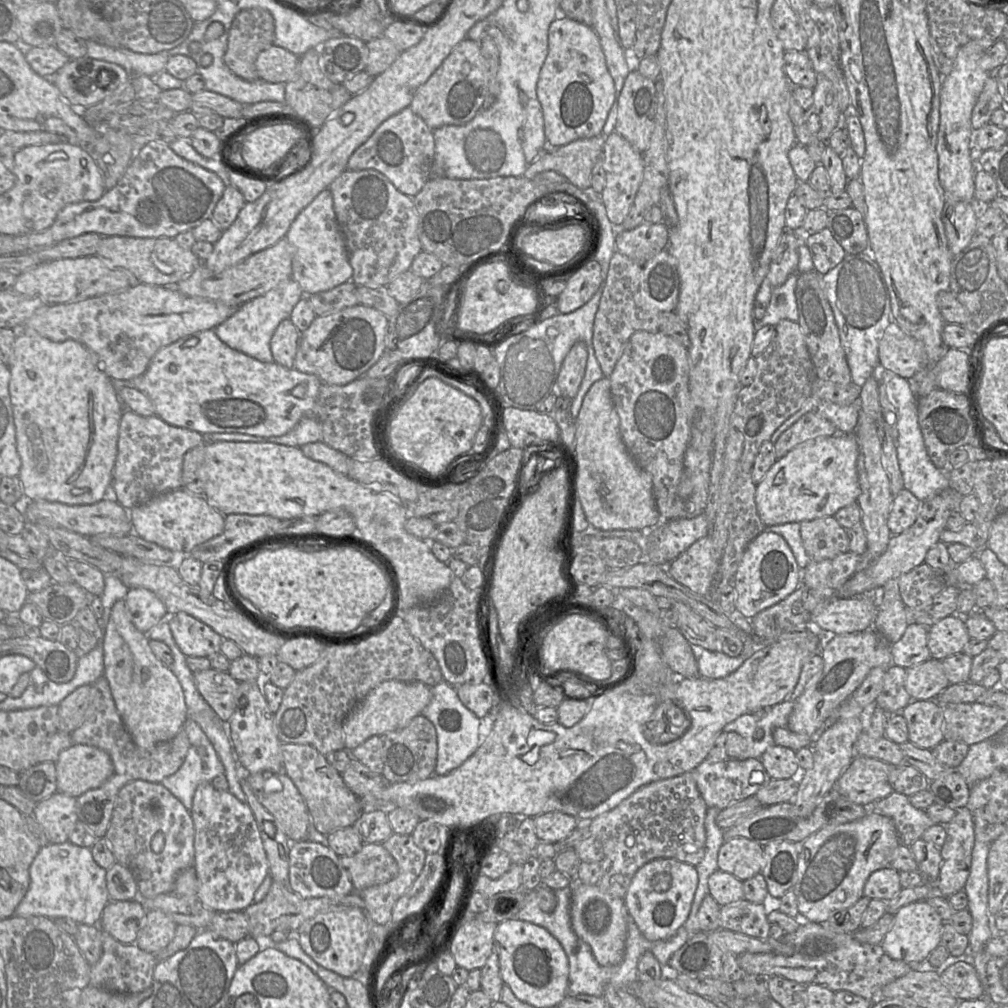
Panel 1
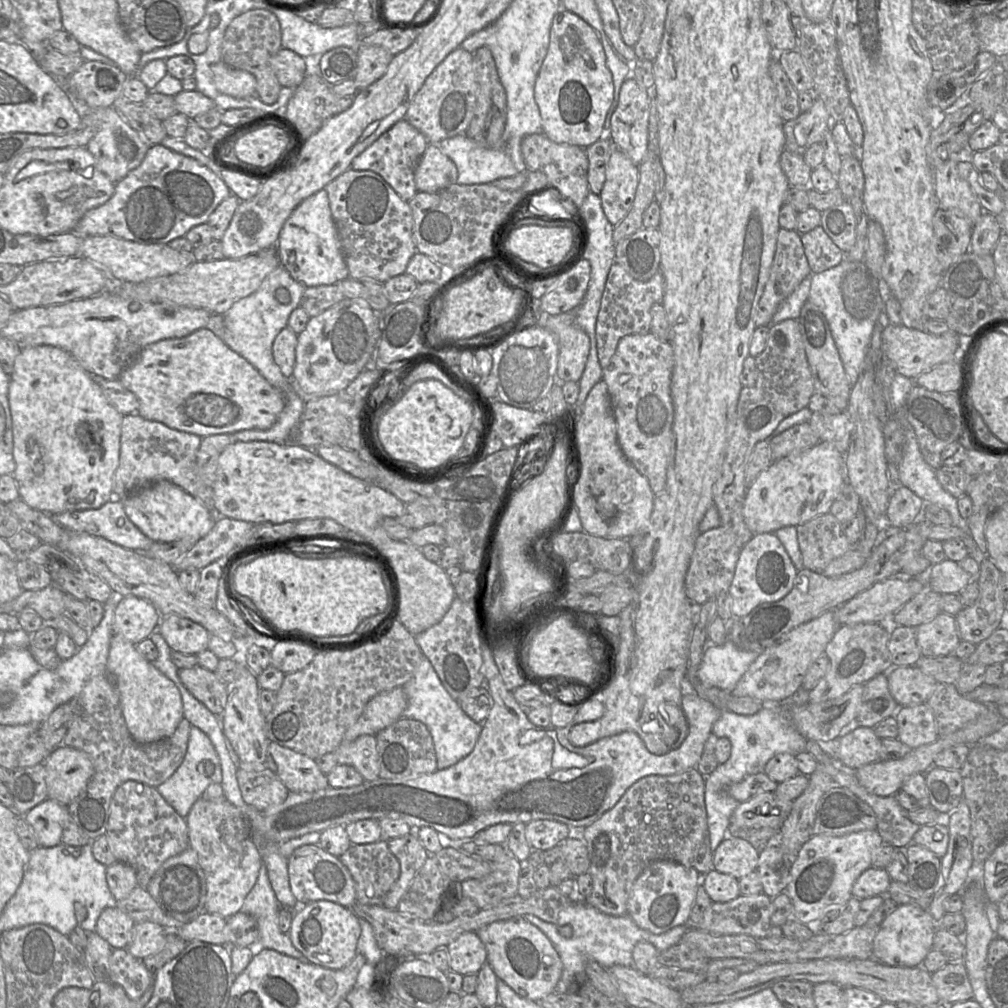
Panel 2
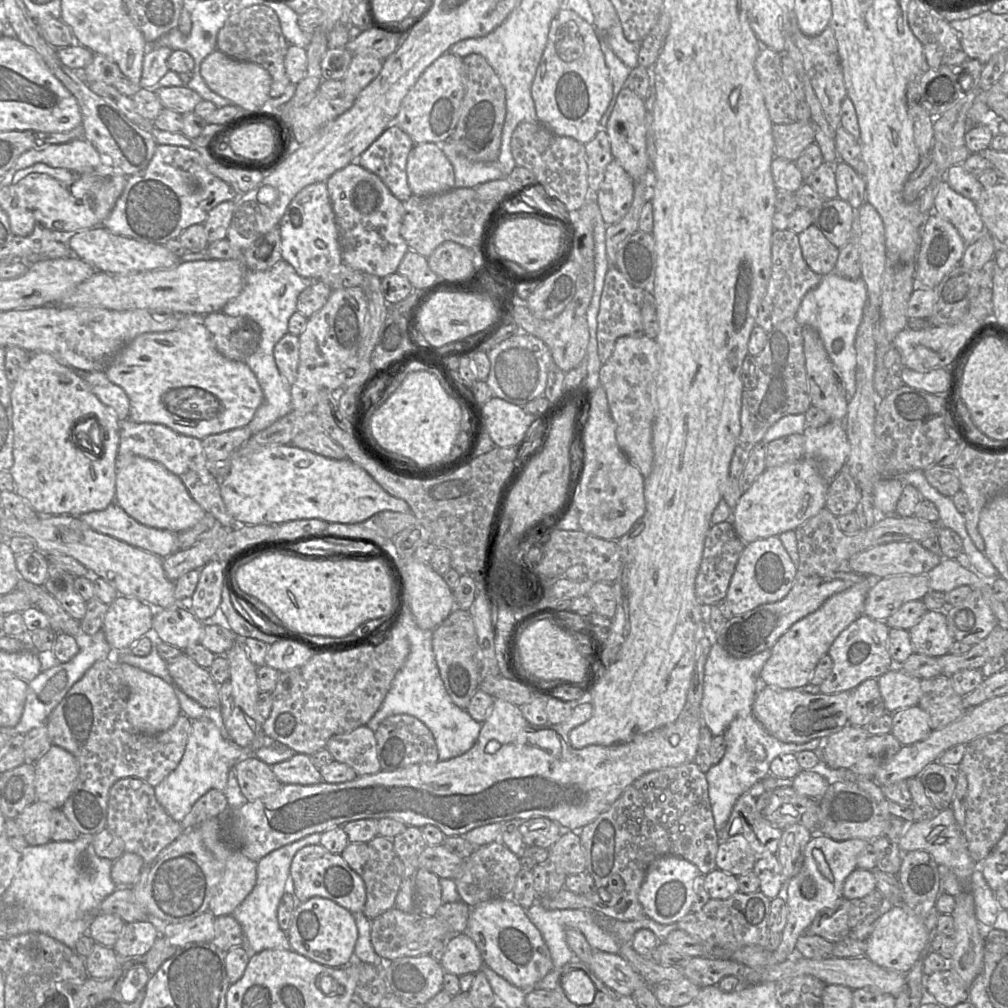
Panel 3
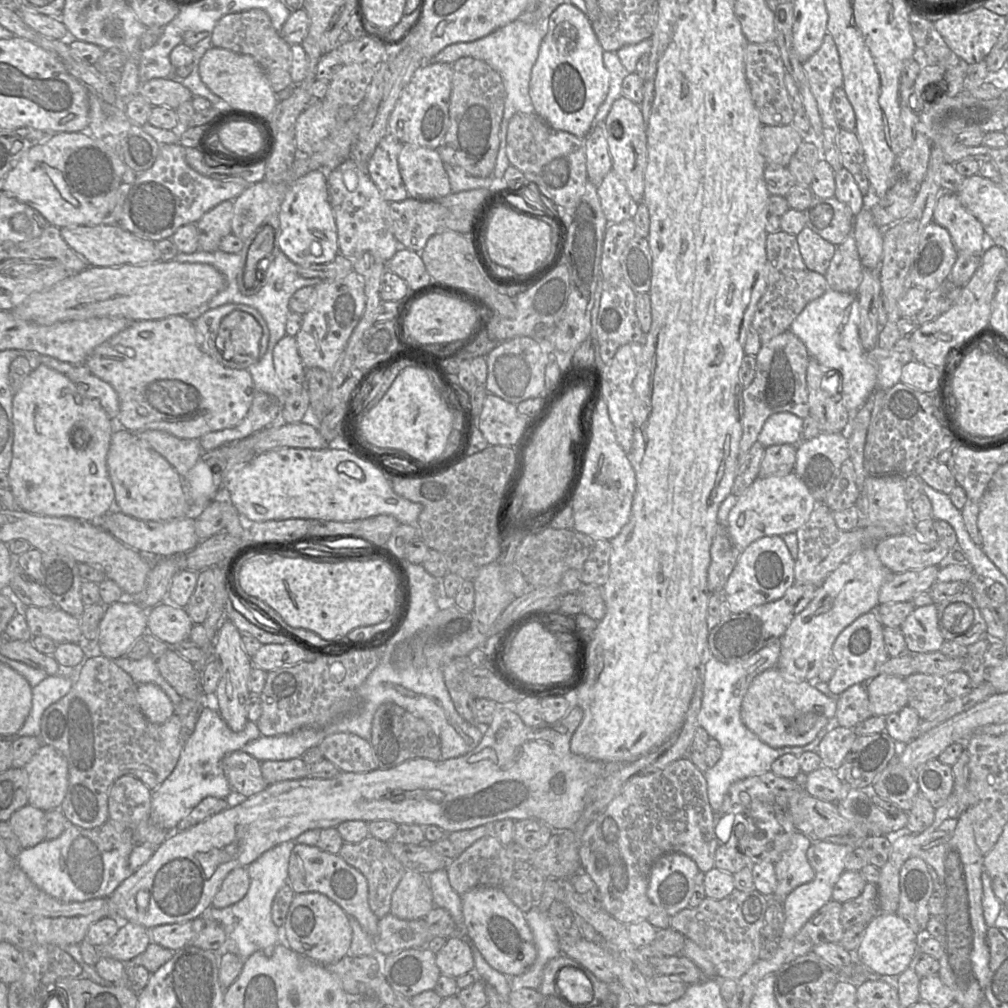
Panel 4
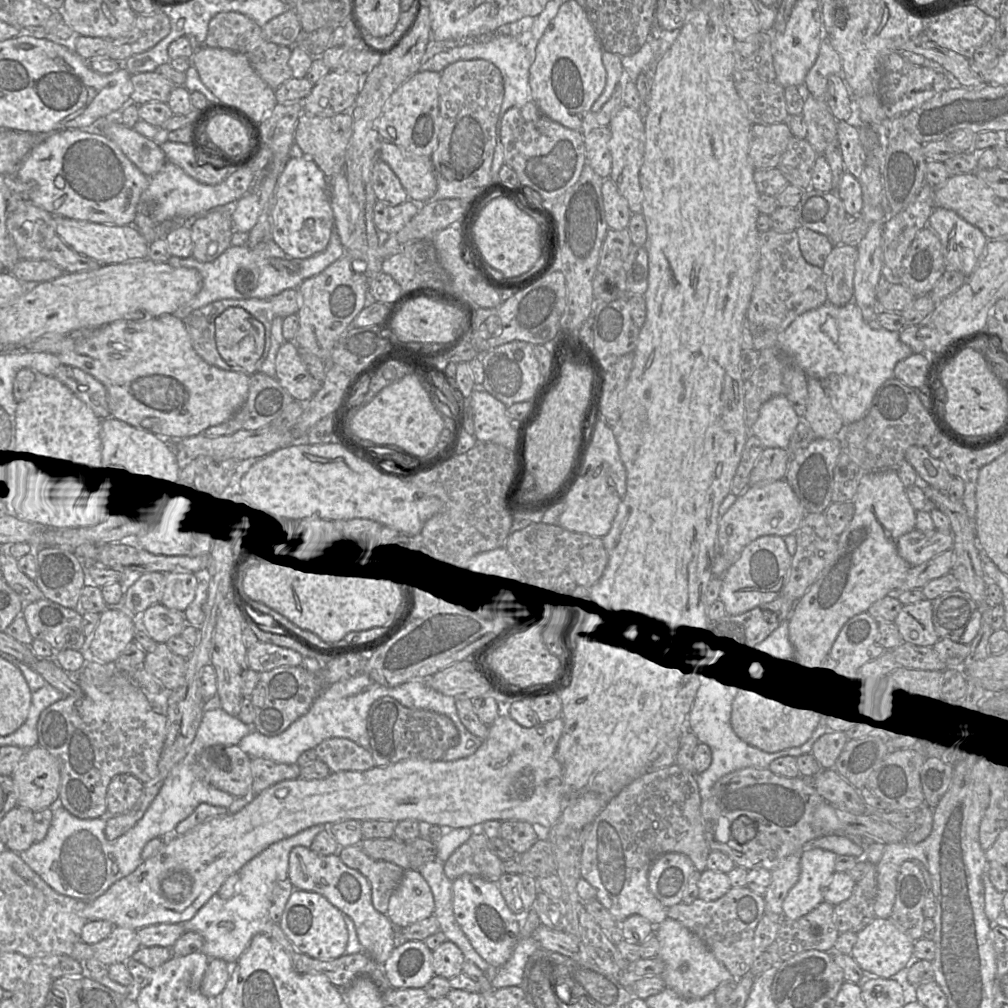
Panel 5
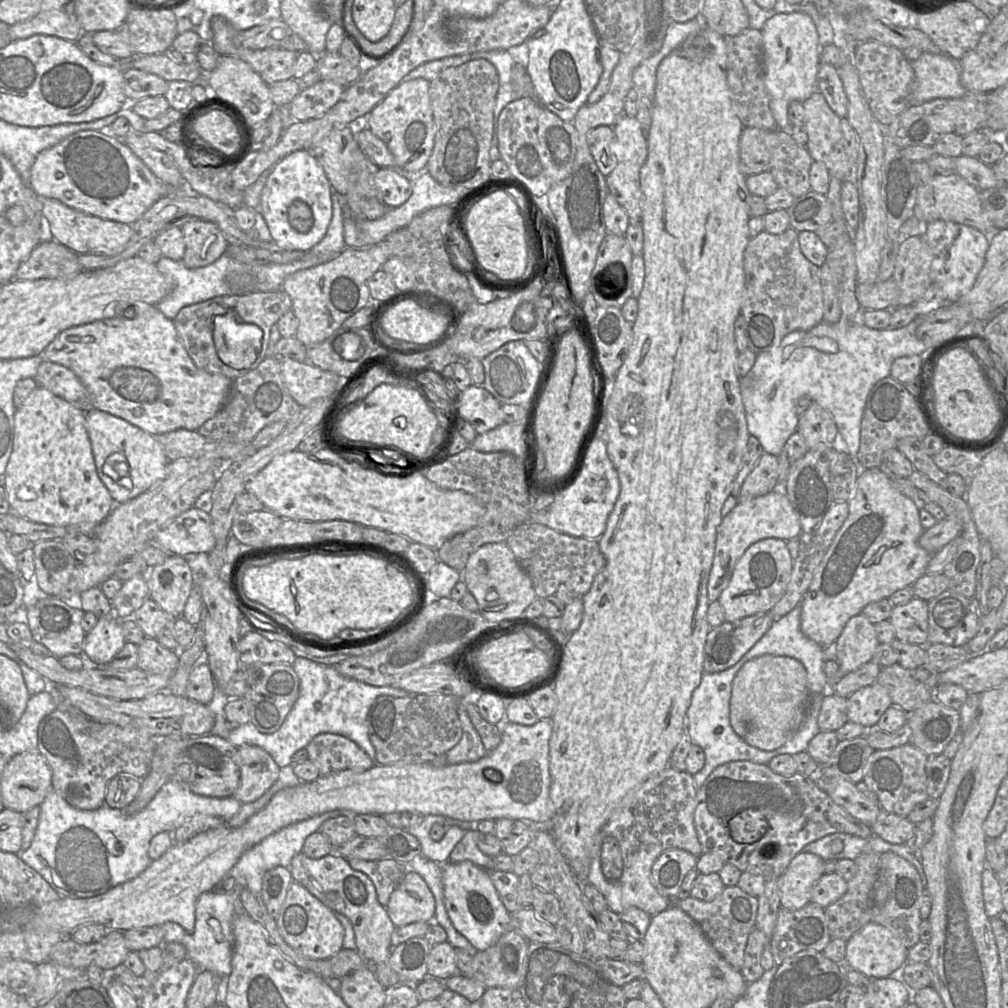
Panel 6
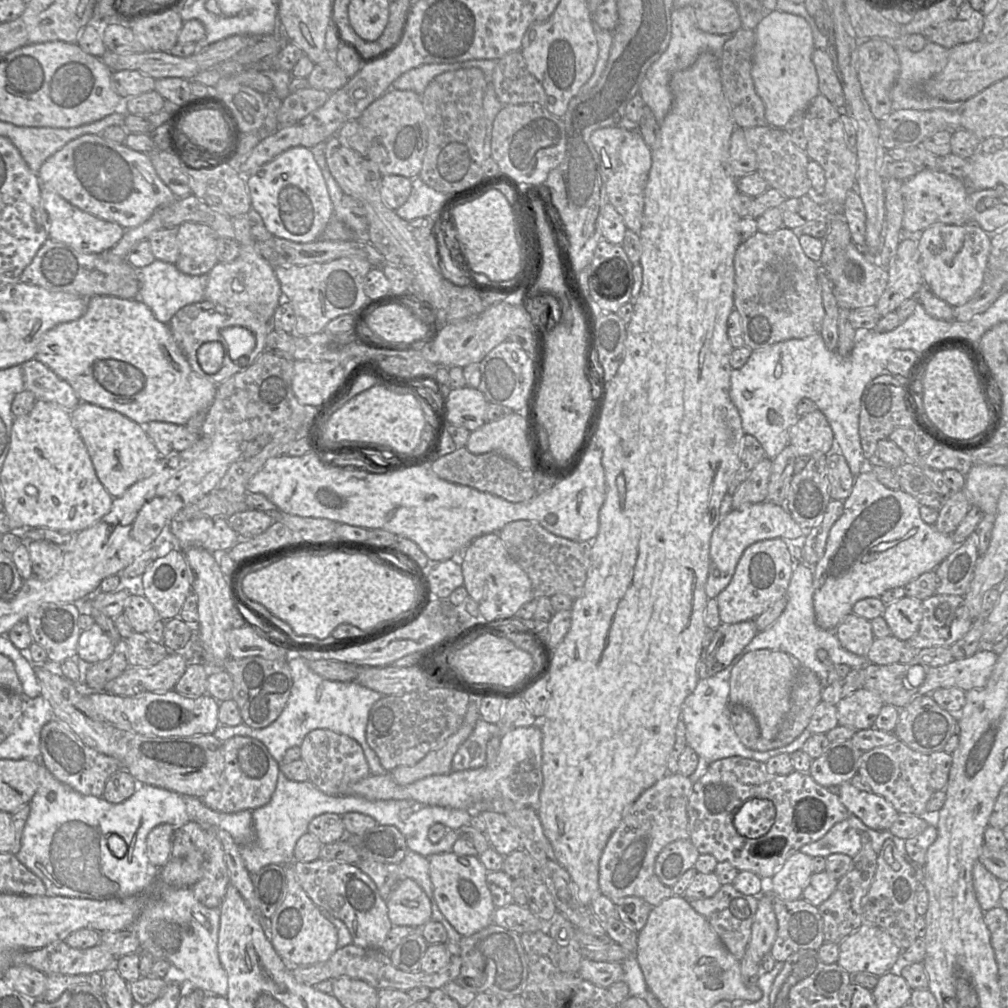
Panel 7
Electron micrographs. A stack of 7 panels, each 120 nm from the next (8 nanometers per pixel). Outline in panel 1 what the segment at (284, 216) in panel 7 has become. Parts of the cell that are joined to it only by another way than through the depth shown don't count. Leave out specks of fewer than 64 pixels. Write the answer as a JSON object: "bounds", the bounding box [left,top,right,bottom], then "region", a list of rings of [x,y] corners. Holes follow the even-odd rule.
{"bounds":[285,189,353,295],"region":[[[324,189],[304,208],[291,224],[285,238],[293,248],[292,279],[298,282],[304,295],[328,291],[352,280],[353,269],[349,263],[344,237],[336,220],[330,189]]]}

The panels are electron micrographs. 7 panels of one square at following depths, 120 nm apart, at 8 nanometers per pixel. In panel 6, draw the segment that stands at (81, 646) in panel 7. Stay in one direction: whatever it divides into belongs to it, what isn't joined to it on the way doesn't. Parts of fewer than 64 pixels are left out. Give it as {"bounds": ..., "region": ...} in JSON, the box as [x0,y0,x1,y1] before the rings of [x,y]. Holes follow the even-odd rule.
{"bounds":[83,615,125,666],"region":[[[115,615],[104,616],[85,635],[83,651],[97,666],[106,666],[125,643],[121,620]]]}

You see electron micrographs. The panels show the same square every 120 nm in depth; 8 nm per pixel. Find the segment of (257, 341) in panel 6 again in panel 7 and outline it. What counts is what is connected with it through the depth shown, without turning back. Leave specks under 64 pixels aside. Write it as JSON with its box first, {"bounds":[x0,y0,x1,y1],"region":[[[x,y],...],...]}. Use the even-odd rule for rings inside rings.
{"bounds":[220,326,255,371],"region":[[[230,326],[220,331],[226,343],[226,352],[229,358],[236,364],[240,364],[240,371],[250,367],[255,359],[252,359],[252,349],[255,346],[255,336],[245,327]]]}

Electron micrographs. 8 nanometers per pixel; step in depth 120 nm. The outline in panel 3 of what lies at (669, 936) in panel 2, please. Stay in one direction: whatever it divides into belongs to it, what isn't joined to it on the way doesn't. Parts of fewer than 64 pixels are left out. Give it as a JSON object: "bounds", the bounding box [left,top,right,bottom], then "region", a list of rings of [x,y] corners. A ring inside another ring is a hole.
{"bounds":[526,901,678,990],"region":[[[537,901],[526,910],[526,915],[540,931],[550,951],[553,962],[552,970],[534,986],[534,989],[544,990],[554,990],[557,986],[559,976],[562,973],[562,968],[566,964],[578,960],[566,942],[566,930],[568,928],[578,929],[585,936],[587,942],[593,949],[612,954],[619,954],[620,947],[623,943],[632,942],[634,934],[639,929],[646,928],[651,930],[656,935],[659,942],[664,942],[667,936],[678,928],[677,923],[660,924],[648,917],[635,921],[620,921],[598,911],[582,909],[547,910]]]}

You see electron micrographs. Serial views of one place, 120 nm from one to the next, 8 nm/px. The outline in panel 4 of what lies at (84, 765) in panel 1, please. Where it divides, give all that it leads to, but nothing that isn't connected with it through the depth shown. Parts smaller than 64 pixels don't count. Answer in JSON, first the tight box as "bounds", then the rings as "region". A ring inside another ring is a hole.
{"bounds":[23,744,68,810],"region":[[[42,744],[23,767],[28,776],[28,804],[43,810],[60,809],[68,787],[68,764],[54,747]]]}

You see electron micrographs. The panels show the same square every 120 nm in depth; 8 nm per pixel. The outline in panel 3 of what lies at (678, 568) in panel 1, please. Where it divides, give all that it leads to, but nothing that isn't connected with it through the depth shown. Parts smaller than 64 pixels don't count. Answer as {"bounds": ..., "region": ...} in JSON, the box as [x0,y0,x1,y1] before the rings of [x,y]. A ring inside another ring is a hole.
{"bounds":[695,520,745,605],"region":[[[730,520],[710,527],[704,541],[702,559],[695,580],[695,594],[701,605],[716,605],[726,598],[730,580],[745,545]]]}

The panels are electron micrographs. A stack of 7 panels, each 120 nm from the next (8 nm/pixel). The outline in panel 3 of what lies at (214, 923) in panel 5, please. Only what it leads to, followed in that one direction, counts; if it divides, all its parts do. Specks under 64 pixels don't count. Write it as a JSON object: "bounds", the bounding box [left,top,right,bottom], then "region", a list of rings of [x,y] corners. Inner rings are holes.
{"bounds":[231,833,320,953],"region":[[[313,833],[270,852],[257,862],[256,884],[231,914],[241,925],[245,936],[244,946],[251,953],[259,953],[267,949],[291,949],[287,932],[282,930],[278,923],[278,906],[284,893],[289,891],[290,866],[293,857],[302,847],[319,844],[320,837],[320,833]]]}

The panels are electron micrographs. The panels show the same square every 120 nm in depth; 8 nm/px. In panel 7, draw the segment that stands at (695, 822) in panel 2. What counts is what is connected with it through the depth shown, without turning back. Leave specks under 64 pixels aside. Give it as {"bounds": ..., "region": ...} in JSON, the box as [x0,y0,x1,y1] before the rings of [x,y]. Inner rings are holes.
{"bounds":[599,773,693,907],"region":[[[667,773],[646,789],[627,809],[610,836],[599,860],[599,888],[617,906],[619,899],[637,896],[652,907],[672,897],[672,888],[664,885],[655,873],[655,861],[669,843],[689,839],[687,805],[693,783],[681,773]]]}

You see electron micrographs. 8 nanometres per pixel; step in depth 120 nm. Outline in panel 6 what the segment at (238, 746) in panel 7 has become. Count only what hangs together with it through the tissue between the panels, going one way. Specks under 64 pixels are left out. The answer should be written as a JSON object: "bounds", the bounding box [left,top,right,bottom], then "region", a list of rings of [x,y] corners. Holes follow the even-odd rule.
{"bounds":[232,744,280,803],"region":[[[244,744],[237,748],[240,783],[232,797],[241,803],[260,798],[278,779],[280,767],[263,748]]]}

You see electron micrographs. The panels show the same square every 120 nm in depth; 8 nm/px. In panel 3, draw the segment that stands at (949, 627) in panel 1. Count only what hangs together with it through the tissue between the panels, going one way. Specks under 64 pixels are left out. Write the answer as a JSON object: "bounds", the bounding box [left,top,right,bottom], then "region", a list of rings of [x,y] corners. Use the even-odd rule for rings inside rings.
{"bounds":[908,610,955,657],"region":[[[928,610],[908,631],[913,651],[930,657],[948,654],[955,641],[949,633],[944,611]]]}

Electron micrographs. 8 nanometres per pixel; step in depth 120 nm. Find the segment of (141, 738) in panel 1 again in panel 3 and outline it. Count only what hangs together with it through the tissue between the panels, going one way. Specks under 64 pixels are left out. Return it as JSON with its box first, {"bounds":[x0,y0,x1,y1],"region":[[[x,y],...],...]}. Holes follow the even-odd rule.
{"bounds":[120,663,182,735],"region":[[[120,663],[128,687],[126,718],[132,729],[145,735],[156,735],[170,729],[182,714],[179,700],[171,685],[163,679],[126,663]]]}

